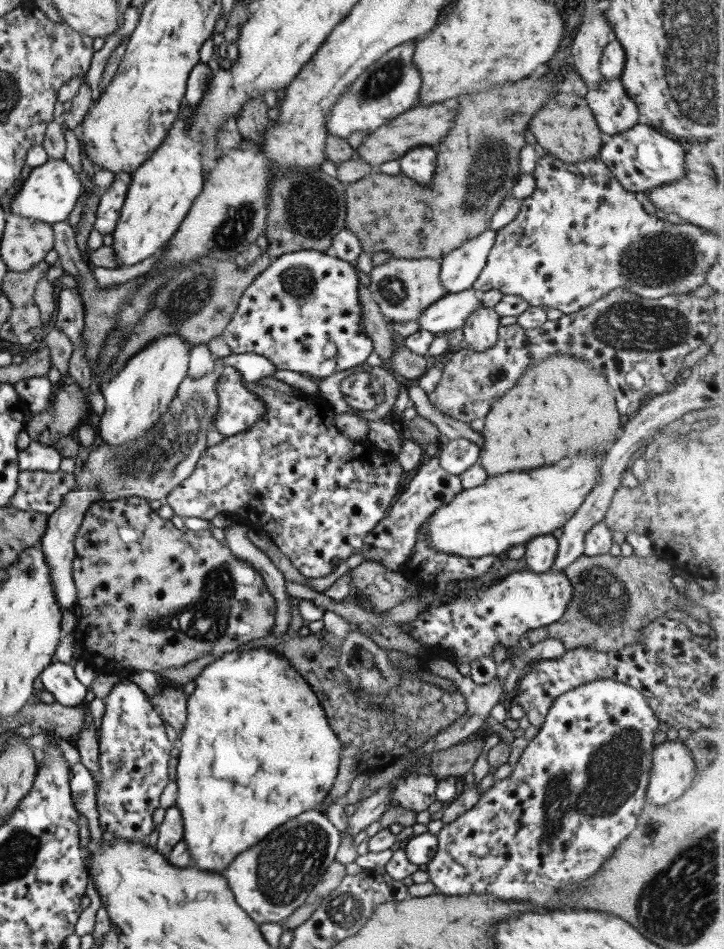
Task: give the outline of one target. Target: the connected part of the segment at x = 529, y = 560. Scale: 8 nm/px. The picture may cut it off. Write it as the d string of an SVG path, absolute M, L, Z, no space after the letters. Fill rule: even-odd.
M550 534L530 538L525 544L524 558L529 571L542 573L549 571L557 550L557 539Z

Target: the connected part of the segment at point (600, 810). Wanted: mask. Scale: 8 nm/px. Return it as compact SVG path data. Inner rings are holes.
M598 679L573 687L560 694L546 712L544 723L538 728L537 735L528 741L513 766L512 772L506 778L494 781L489 789L479 795L479 800L460 815L444 824L436 834L437 846L435 854L427 863L428 880L433 884L437 893L444 895L490 894L501 900L531 900L537 904L555 902L561 897L576 897L576 886L584 885L585 880L593 877L601 863L616 849L635 828L637 815L645 804L644 796L651 766L653 734L658 731L658 718L649 708L646 700L632 686L614 681L613 679Z

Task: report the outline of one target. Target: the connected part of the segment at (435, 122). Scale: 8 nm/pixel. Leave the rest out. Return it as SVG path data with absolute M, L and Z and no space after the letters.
M449 99L447 102L433 104L433 106L417 106L407 110L405 113L385 122L377 130L363 136L360 145L353 151L351 158L361 159L376 169L379 164L398 160L407 150L416 146L430 146L435 148L436 144L447 134L455 112L457 112L457 100Z

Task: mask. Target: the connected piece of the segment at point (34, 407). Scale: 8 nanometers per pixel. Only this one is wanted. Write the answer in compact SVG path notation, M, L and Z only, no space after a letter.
M30 377L21 379L13 384L21 400L27 404L30 414L41 413L50 403L54 385L47 380L47 377Z

